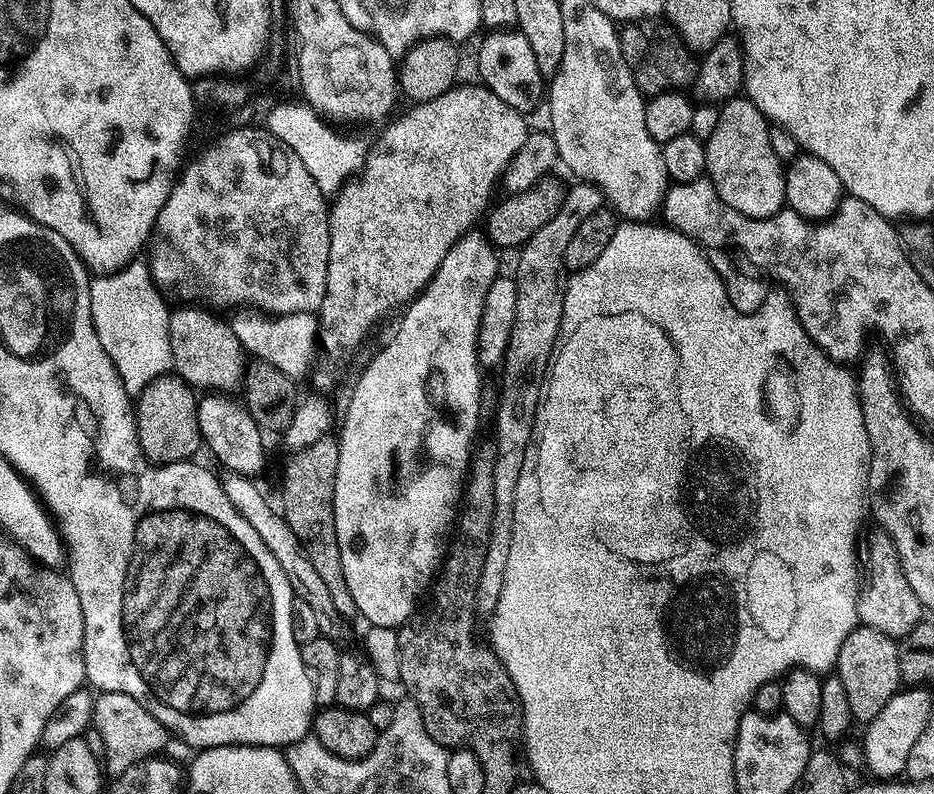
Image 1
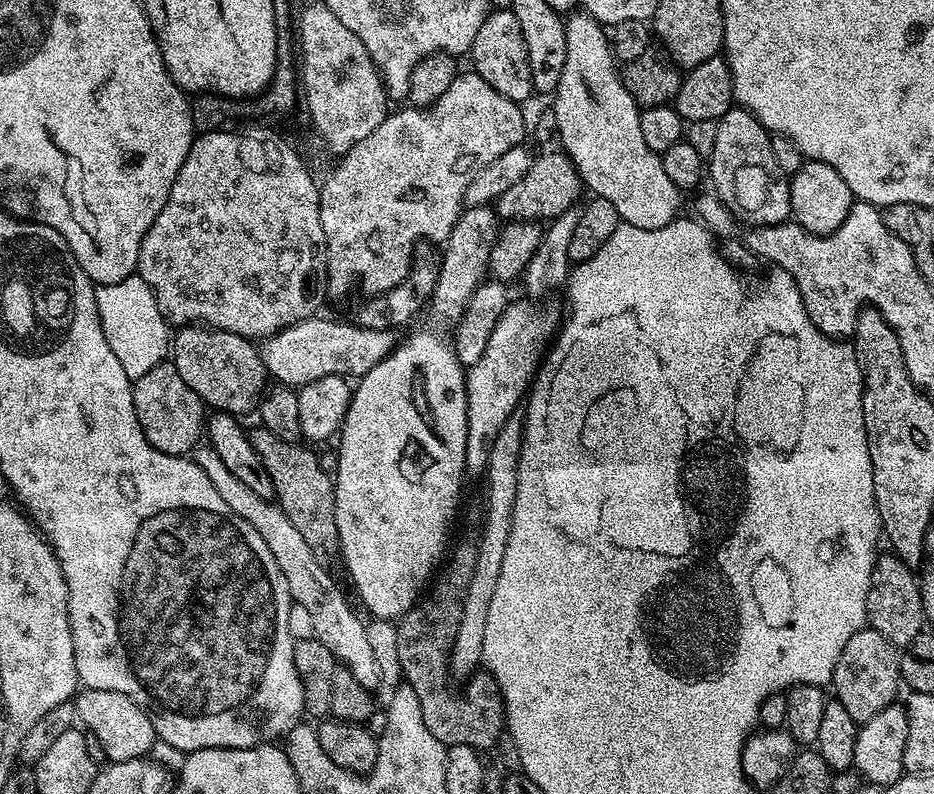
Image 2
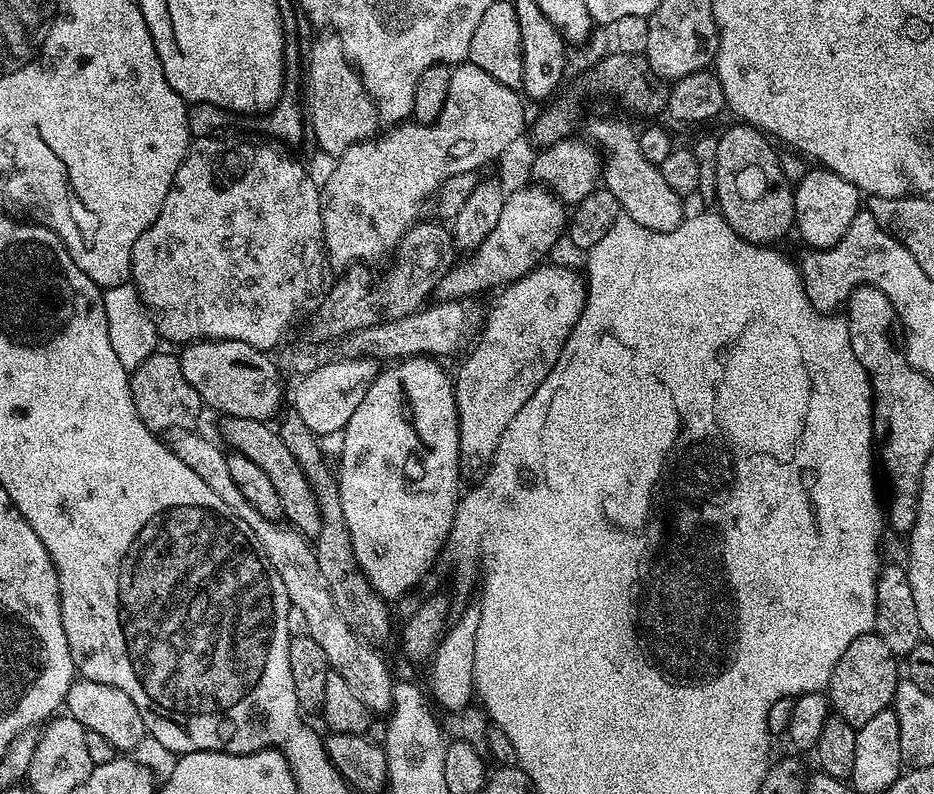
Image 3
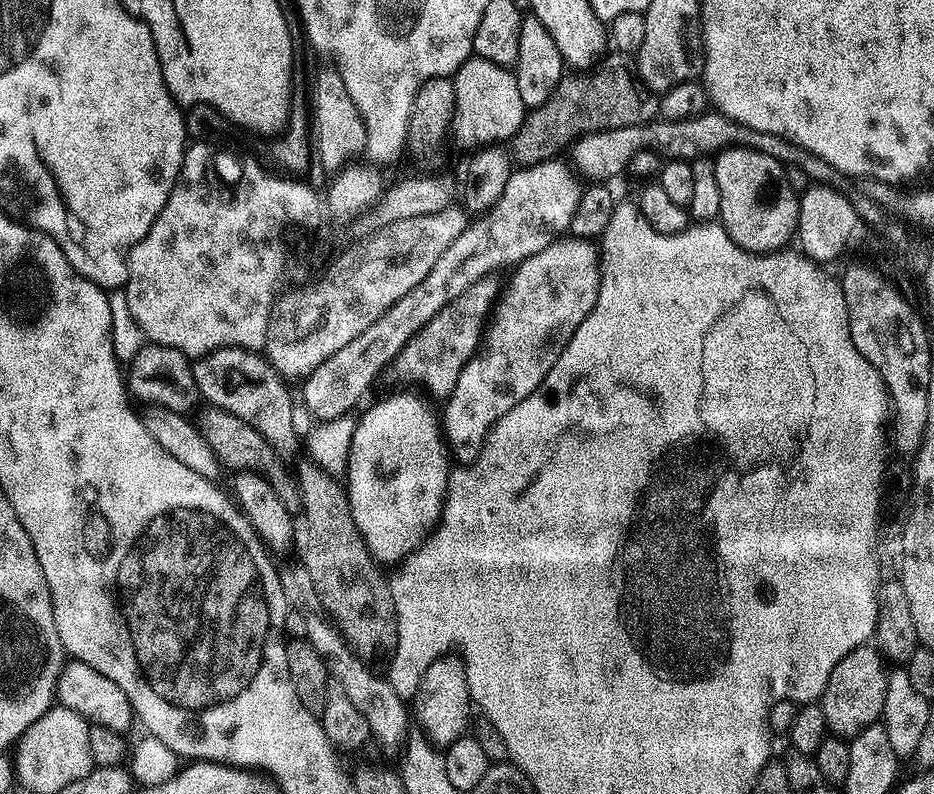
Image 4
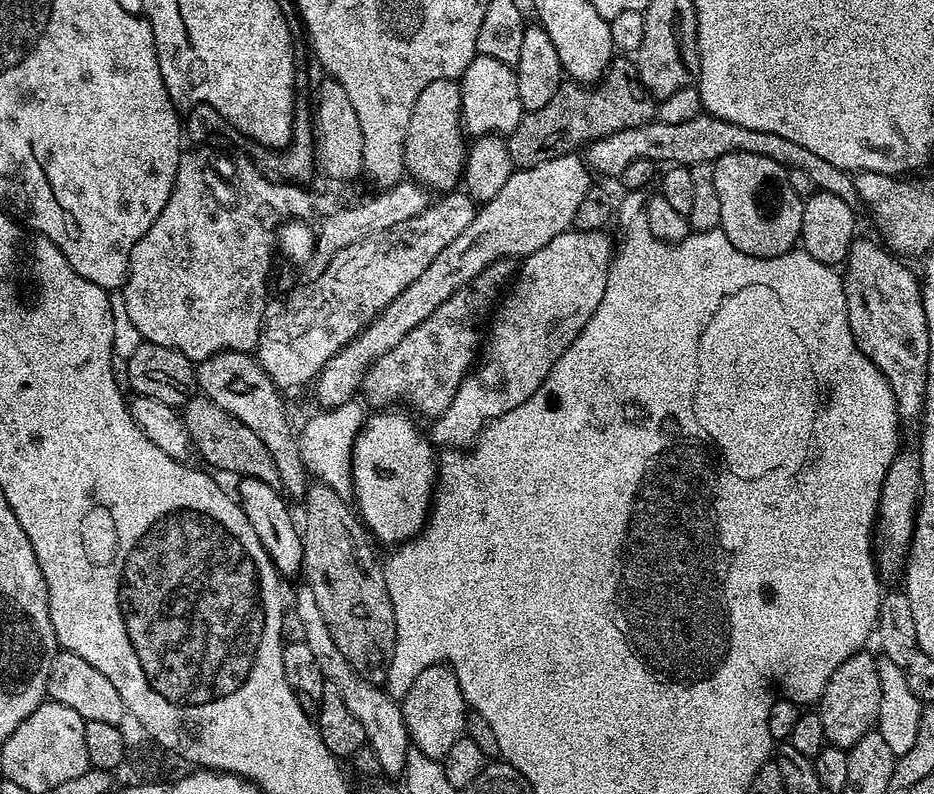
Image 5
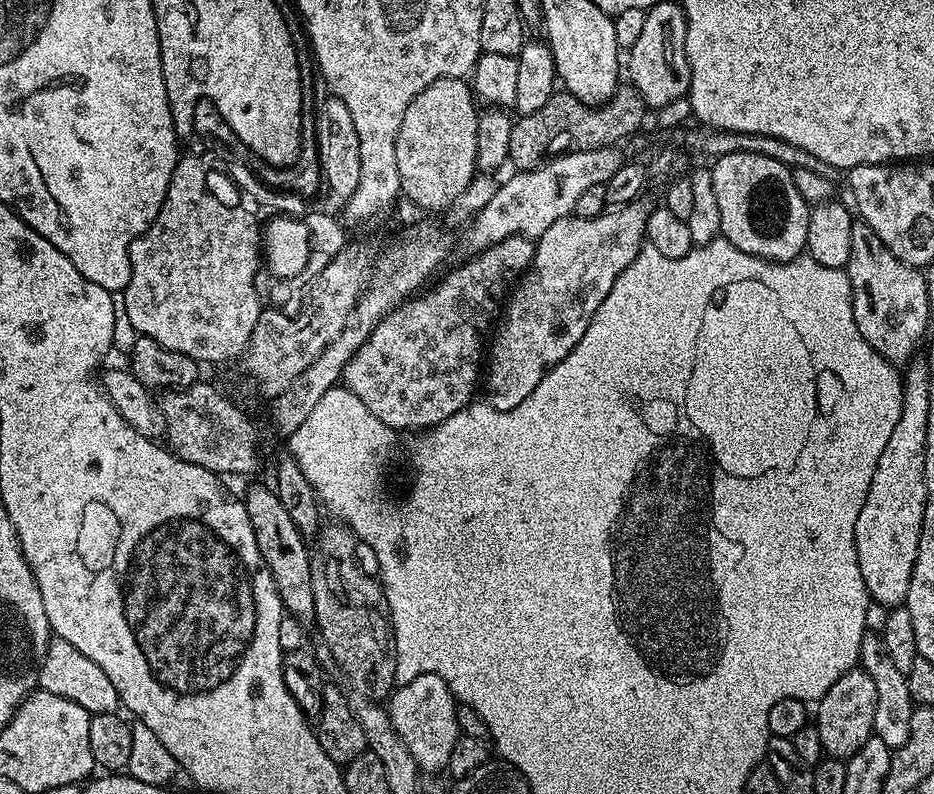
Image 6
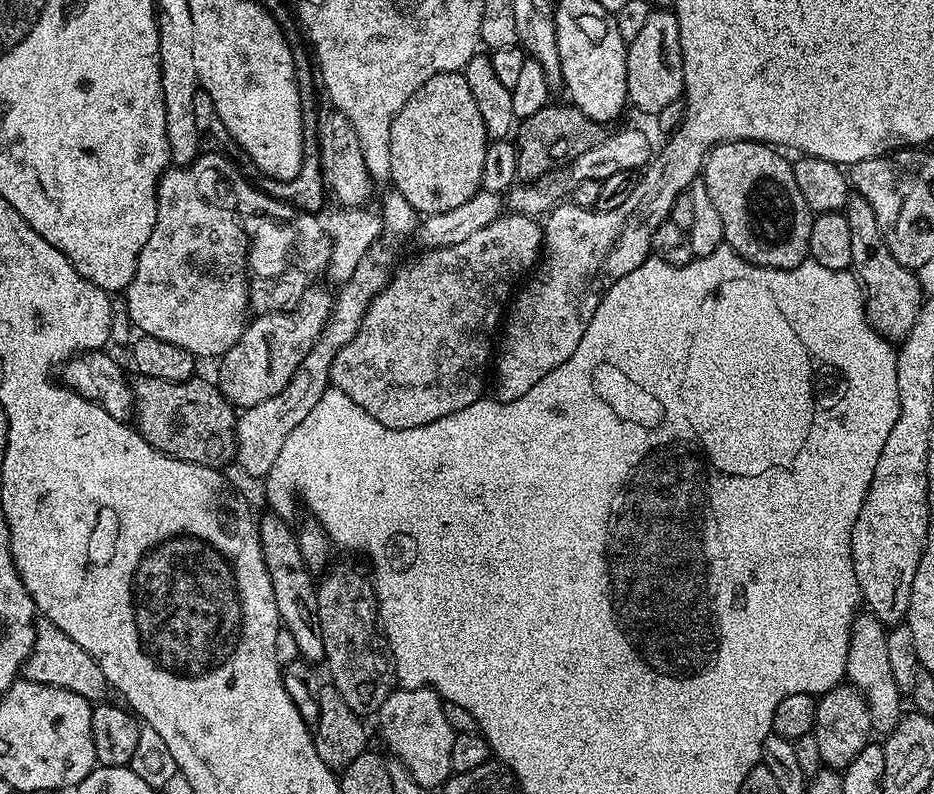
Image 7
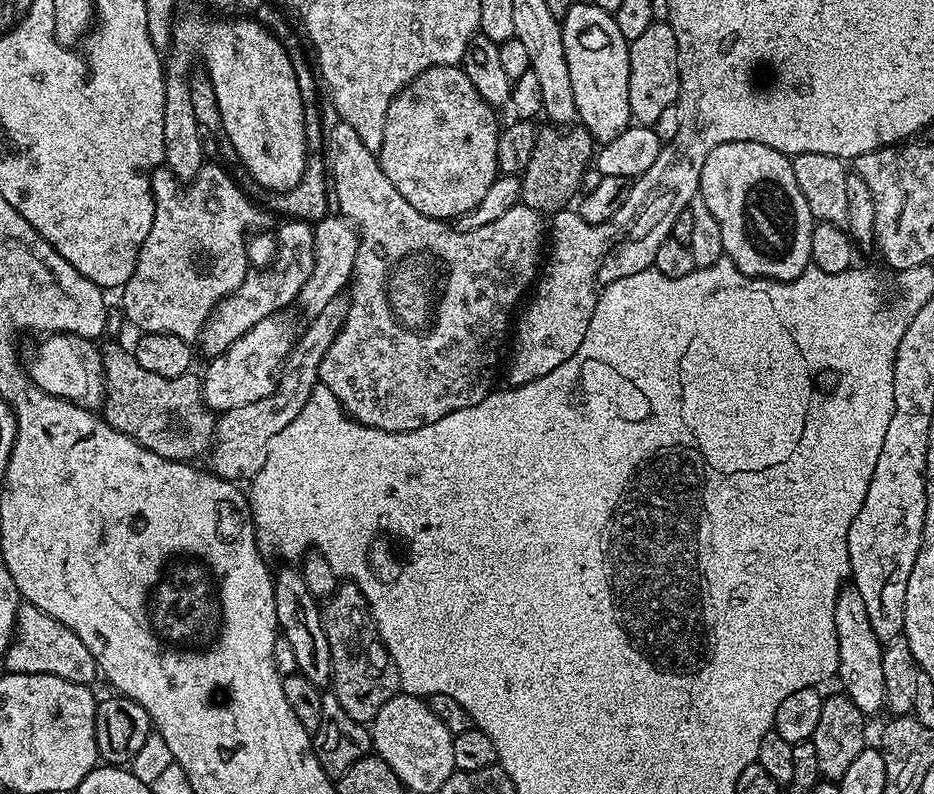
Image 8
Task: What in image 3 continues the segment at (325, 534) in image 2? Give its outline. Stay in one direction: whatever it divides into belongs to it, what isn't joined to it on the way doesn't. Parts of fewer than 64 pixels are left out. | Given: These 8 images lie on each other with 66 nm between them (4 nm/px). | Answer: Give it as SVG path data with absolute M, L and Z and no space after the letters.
M221 415L218 421L220 421L221 436L219 439L229 449L241 452L246 458L250 458L250 462L256 463L270 477L270 482L274 490L278 490L278 498L282 502L283 519L303 536L315 538L318 530L322 530L322 514L318 498L314 498L314 490L310 486L308 476L302 474L302 466L298 466L294 454L290 454L290 446L282 442L279 431L271 423L249 418Z

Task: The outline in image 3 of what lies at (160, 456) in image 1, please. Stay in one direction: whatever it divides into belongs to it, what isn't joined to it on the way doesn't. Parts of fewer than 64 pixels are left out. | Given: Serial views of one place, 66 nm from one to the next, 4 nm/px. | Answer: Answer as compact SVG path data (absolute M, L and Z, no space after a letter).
M163 350L153 352L150 358L146 358L146 362L142 362L138 367L131 369L130 379L132 382L132 397L134 398L134 406L138 410L138 414L142 418L142 422L151 432L157 434L175 434L181 430L192 430L197 427L196 419L202 411L202 403L200 396L190 383L186 382L186 377L182 374L182 366L180 365L179 355Z

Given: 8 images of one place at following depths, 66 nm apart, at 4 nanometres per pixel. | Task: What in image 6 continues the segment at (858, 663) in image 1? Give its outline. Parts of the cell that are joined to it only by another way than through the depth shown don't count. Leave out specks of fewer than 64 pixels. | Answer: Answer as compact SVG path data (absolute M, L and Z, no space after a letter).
M859 666L842 674L842 678L838 678L838 682L834 682L834 686L820 697L814 708L814 726L818 730L818 738L822 738L825 753L831 759L847 762L851 756L858 754L858 750L862 750L864 743L874 735L875 705L874 682L870 682L870 676Z

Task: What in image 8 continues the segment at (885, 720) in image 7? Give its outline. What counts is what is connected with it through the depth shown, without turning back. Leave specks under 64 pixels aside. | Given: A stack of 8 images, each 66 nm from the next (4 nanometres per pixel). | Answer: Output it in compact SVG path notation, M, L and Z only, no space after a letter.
M854 586L841 588L838 602L834 602L834 630L838 630L838 670L836 676L842 687L843 695L858 706L865 717L872 718L879 708L885 707L886 682L882 678L882 654L884 644L874 634L870 626L870 616L866 614L866 602Z

